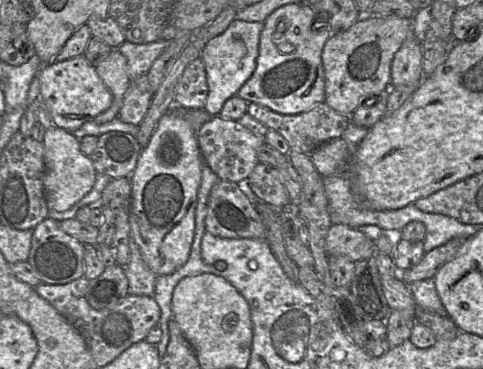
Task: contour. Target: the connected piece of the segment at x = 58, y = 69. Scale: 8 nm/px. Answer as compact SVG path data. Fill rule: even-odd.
M84 55L60 62L51 61L39 70L40 99L49 109L54 125L74 132L106 111L114 96Z

